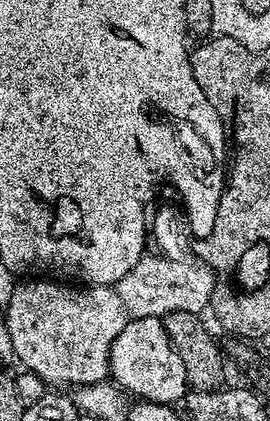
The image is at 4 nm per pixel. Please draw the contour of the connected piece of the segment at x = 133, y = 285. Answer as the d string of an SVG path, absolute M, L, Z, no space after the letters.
M165 204L151 216L151 240L157 243L161 256L146 254L133 271L125 277L125 300L123 304L130 313L138 314L146 309L150 314L156 312L201 312L213 304L215 272L208 263L205 264L193 253L194 241L177 240L177 232L191 232L190 225L185 221L186 213L180 208L172 208Z

